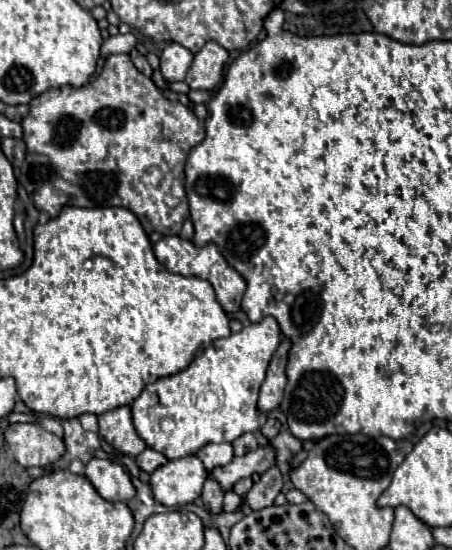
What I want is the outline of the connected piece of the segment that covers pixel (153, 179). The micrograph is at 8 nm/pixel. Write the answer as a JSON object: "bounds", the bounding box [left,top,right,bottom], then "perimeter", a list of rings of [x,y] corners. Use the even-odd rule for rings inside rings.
{"bounds":[20,54,206,234],"perimeter":[[[110,54],[102,74],[82,88],[50,88],[32,98],[22,128],[28,150],[20,184],[40,212],[54,218],[64,206],[122,206],[136,214],[148,234],[154,230],[162,234],[180,234],[188,218],[188,200],[184,192],[186,156],[206,134],[194,112],[180,102],[166,100],[152,78],[146,78],[132,64],[128,54]]]}

